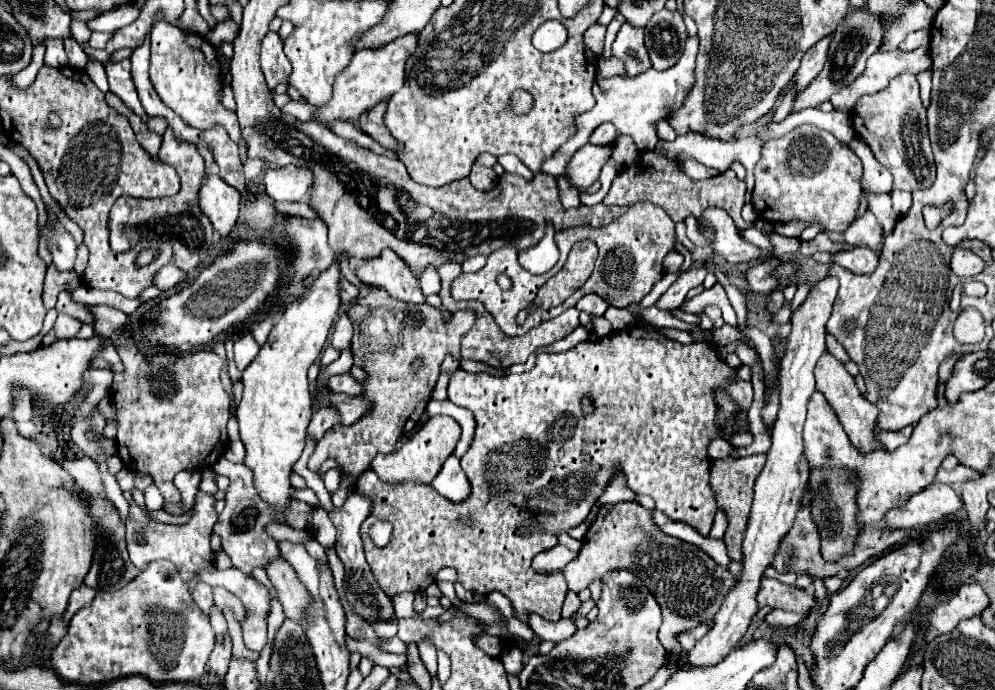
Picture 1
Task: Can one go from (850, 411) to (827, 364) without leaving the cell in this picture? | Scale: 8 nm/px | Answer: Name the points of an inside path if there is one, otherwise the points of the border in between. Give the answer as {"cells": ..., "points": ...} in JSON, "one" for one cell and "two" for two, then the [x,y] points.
{"cells":"one","points":[[840,403]]}

